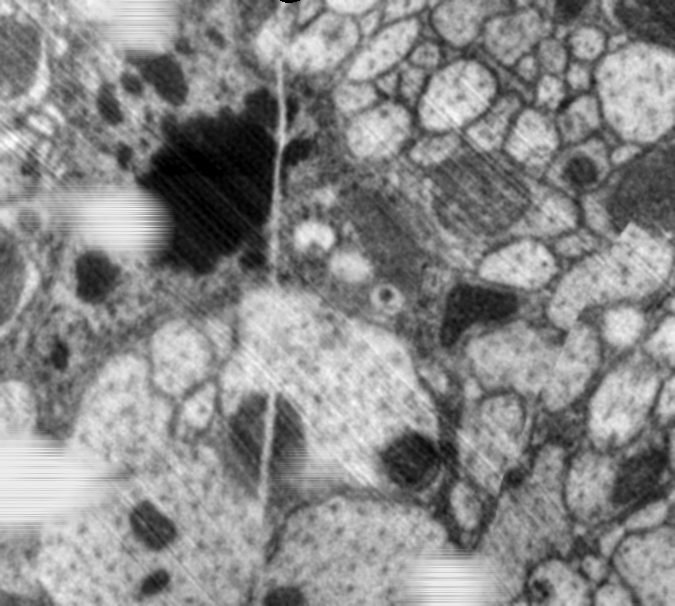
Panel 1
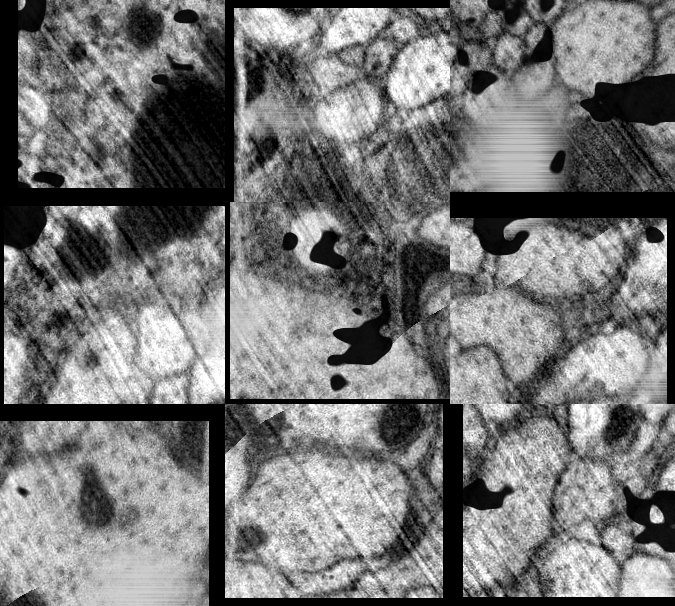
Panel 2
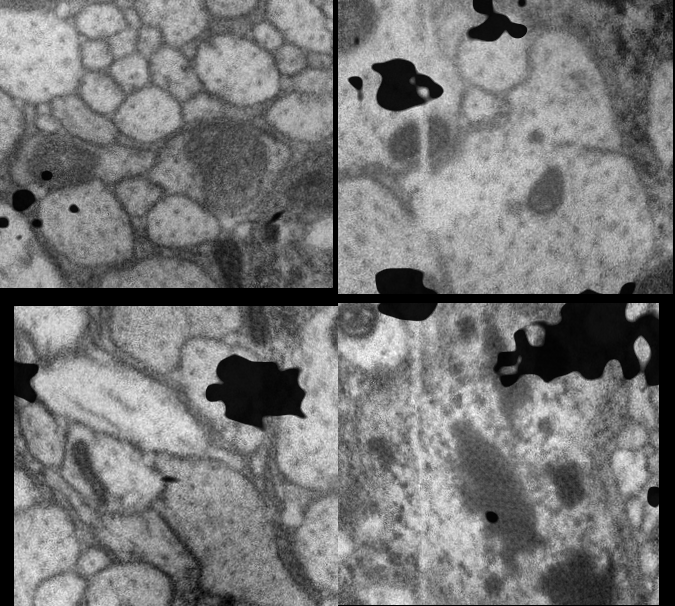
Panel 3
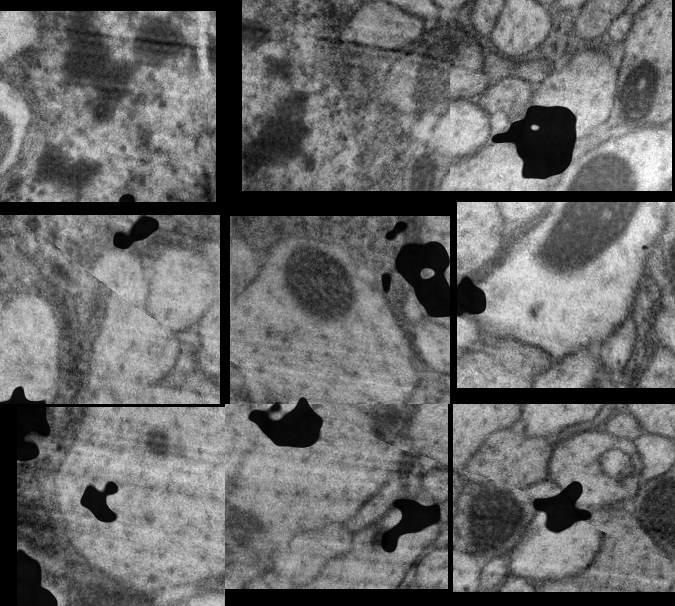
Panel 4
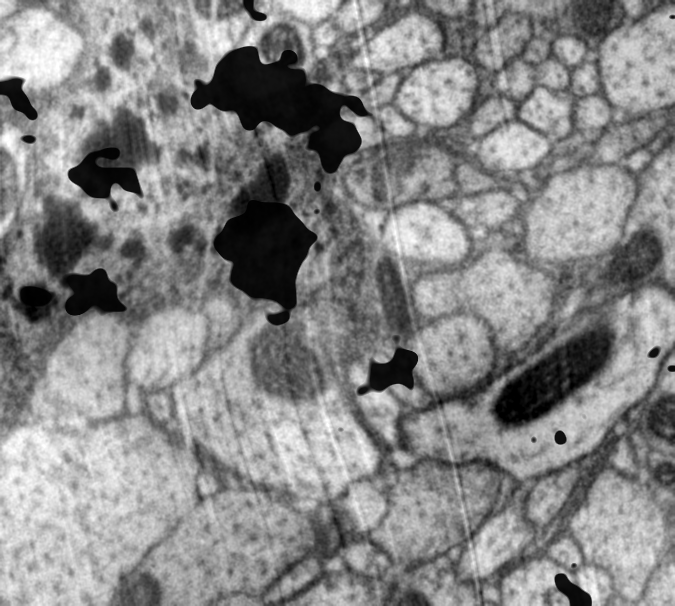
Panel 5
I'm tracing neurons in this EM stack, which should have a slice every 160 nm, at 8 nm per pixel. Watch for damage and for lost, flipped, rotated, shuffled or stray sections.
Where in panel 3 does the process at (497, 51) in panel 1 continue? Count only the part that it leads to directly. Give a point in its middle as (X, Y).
(172, 16)

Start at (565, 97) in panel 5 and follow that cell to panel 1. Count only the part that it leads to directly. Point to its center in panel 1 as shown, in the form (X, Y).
(552, 93)

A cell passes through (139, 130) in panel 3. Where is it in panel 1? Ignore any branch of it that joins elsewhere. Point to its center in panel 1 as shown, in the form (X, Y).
(536, 140)

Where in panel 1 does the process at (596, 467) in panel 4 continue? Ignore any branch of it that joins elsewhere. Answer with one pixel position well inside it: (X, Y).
(562, 600)

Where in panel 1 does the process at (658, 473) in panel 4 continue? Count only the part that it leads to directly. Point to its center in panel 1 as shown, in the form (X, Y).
(615, 604)

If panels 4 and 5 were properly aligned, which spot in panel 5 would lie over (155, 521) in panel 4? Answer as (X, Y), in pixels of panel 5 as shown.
(62, 560)

